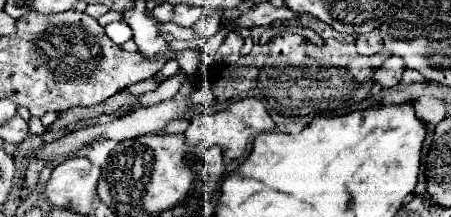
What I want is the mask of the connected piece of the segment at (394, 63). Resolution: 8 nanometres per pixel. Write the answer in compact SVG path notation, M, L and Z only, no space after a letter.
M392 56L392 58L386 60L386 64L384 64L382 68L374 70L374 80L376 80L378 84L390 88L390 86L400 84L400 78L402 78L404 70L406 70L404 60L402 60L400 56Z

